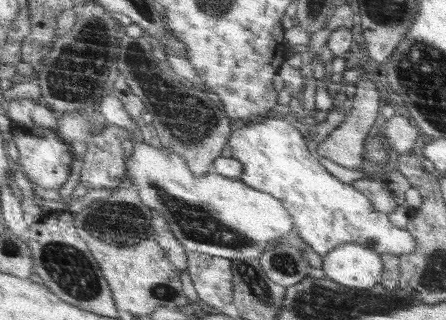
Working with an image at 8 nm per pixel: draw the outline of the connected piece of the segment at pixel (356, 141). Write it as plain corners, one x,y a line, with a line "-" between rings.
364,73
355,86
356,94
350,113
346,115
340,126
328,135
325,140
315,146
315,152
319,156
327,157
339,165
356,170
364,162
364,142
372,125
380,121
379,111
382,105
380,105
380,95
376,91
376,85
372,83
366,73

